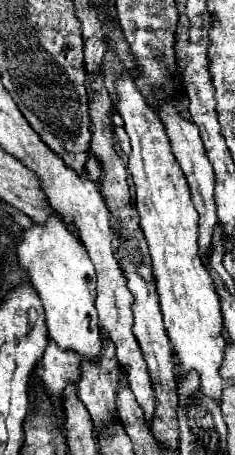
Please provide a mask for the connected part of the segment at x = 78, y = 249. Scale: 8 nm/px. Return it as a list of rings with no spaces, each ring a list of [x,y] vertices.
[[[50,214],[44,224],[28,228],[16,244],[20,266],[26,270],[30,284],[42,300],[46,326],[50,338],[60,348],[76,350],[82,358],[98,362],[100,358],[100,328],[94,308],[96,298],[96,272],[94,264],[72,232],[64,226],[60,216]]]

